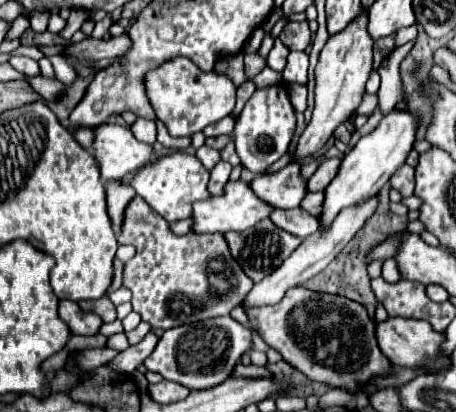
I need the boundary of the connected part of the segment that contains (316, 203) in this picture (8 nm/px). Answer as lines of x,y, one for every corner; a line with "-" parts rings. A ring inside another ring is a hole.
307,193
307,197
303,199
301,207
303,207
307,213
319,217
319,215
321,215
321,207
323,207
323,199
325,199
323,193

